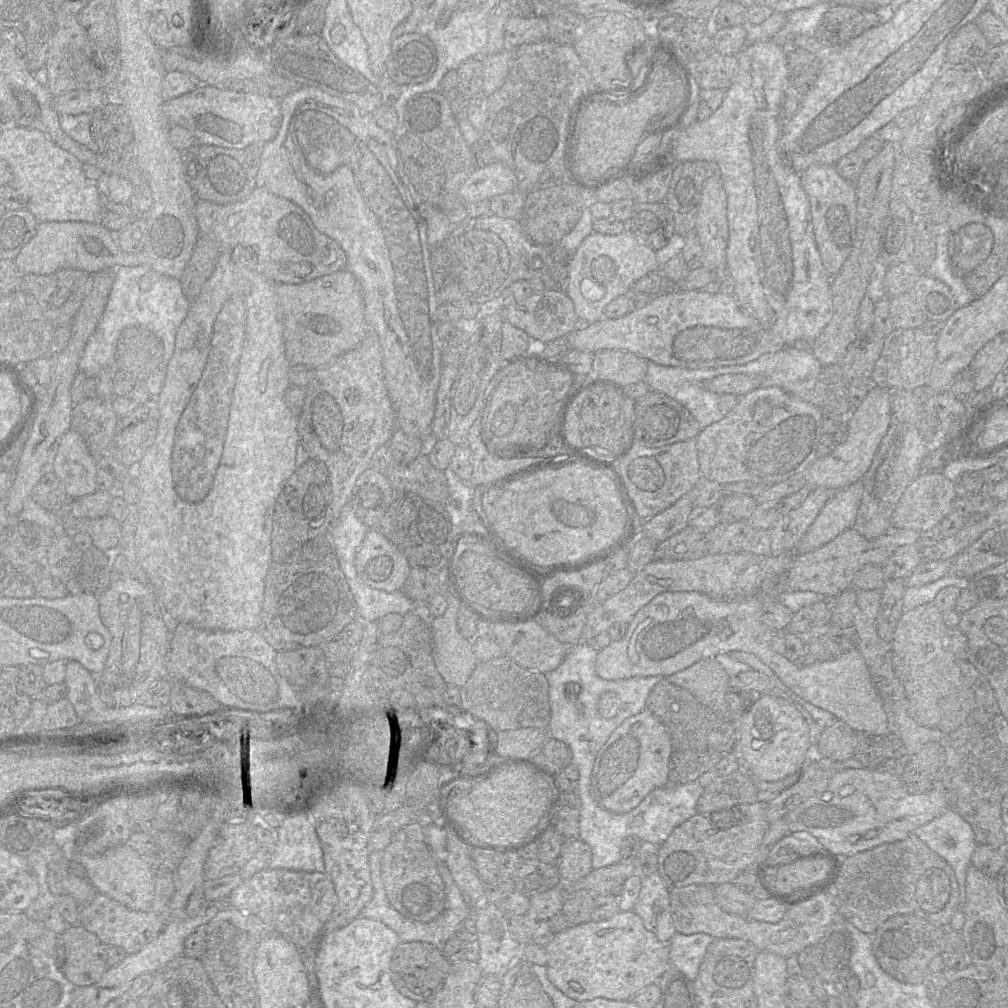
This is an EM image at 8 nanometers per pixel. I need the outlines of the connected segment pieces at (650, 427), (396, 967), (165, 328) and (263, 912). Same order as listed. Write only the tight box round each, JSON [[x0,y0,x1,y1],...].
[[633,390,701,447],[390,942,451,1002],[78,266,191,381],[226,868,337,949]]

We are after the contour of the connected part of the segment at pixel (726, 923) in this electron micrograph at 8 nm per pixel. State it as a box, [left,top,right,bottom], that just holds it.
[669,884,841,958]

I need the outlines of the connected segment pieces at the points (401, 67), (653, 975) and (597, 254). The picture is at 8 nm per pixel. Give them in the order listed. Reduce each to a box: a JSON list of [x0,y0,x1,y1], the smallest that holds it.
[[386,33,437,85],[545,910,671,1002],[565,230,658,324]]

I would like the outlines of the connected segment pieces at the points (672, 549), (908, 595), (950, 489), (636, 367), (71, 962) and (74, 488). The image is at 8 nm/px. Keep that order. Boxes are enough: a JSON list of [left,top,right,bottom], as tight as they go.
[[654,526,707,560],[903,574,970,612],[891,471,956,532],[587,350,648,386],[57,923,109,987],[52,429,97,500]]

